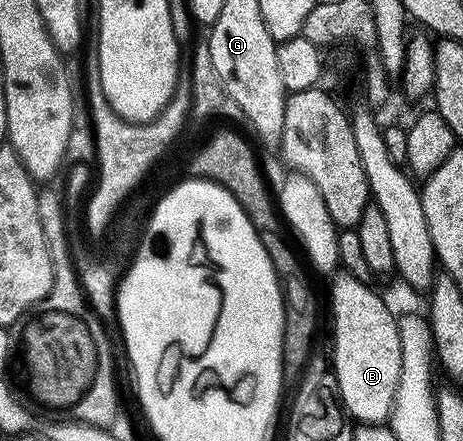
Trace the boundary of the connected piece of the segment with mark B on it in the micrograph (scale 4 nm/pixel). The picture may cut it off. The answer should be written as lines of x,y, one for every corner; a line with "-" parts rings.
339,273
331,281
331,319
335,322
333,370
341,406
356,424
386,424
395,406
401,377
401,337
396,316
391,316
386,301
373,288
367,287
371,285
364,280

